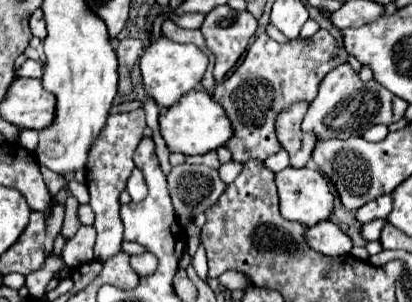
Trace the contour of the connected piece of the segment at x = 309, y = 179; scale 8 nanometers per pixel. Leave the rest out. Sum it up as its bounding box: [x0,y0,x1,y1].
[276,167,332,225]

